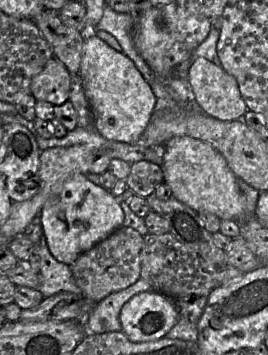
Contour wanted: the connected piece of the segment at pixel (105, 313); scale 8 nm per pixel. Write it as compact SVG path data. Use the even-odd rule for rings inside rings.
M139 279L131 286L111 293L101 302L97 303L86 320L86 332L101 334L106 332L121 331L120 311L123 305L134 295L144 291L155 291L152 286Z

